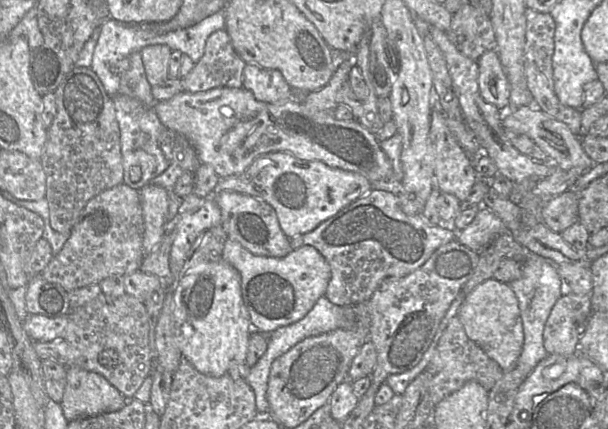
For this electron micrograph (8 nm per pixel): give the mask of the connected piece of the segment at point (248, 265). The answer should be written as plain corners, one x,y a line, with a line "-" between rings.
227,238
221,259
228,262
239,272
242,297
249,312
252,330
261,334
270,334
280,327
301,320
313,308
317,300
325,296
331,278
329,263
316,248
309,245
292,250
284,257
263,257
252,254
239,242

